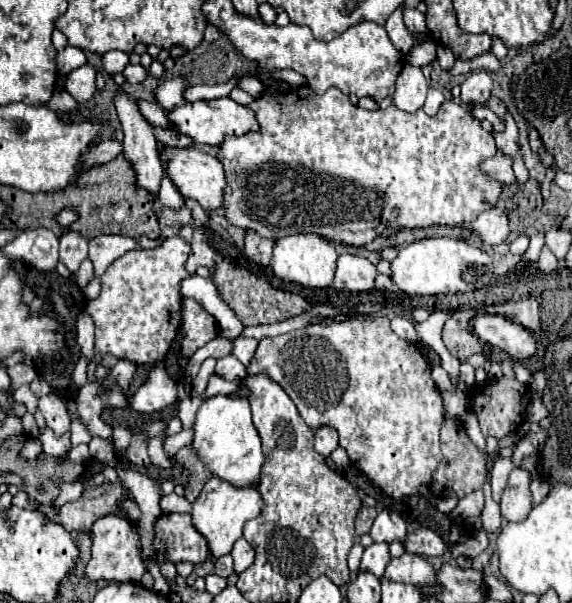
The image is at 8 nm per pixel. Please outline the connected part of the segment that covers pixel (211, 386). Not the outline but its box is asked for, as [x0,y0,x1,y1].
[203,374,249,398]

